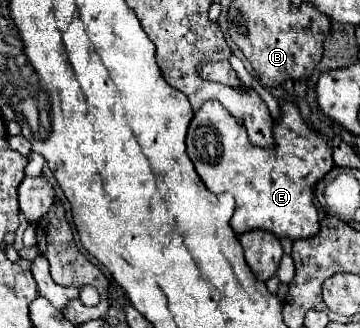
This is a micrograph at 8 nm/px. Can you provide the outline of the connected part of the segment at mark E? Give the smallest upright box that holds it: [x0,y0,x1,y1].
[187,101,333,239]

